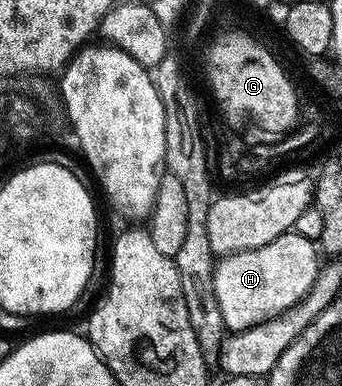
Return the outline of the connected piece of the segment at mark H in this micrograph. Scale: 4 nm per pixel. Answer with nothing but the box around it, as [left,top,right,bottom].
[213,229,319,332]

